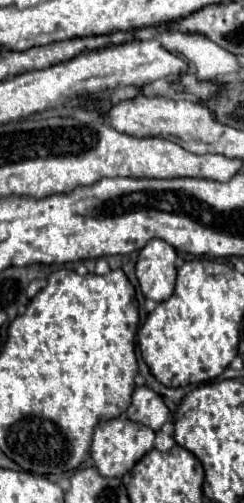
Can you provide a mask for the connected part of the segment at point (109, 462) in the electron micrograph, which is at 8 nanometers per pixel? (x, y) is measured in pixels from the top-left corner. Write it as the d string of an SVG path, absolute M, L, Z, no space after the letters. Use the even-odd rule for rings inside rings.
M128 418L104 420L94 428L92 460L94 460L96 470L106 478L124 476L152 448L154 448L154 430L150 430L148 426L142 426L138 422L130 422Z

